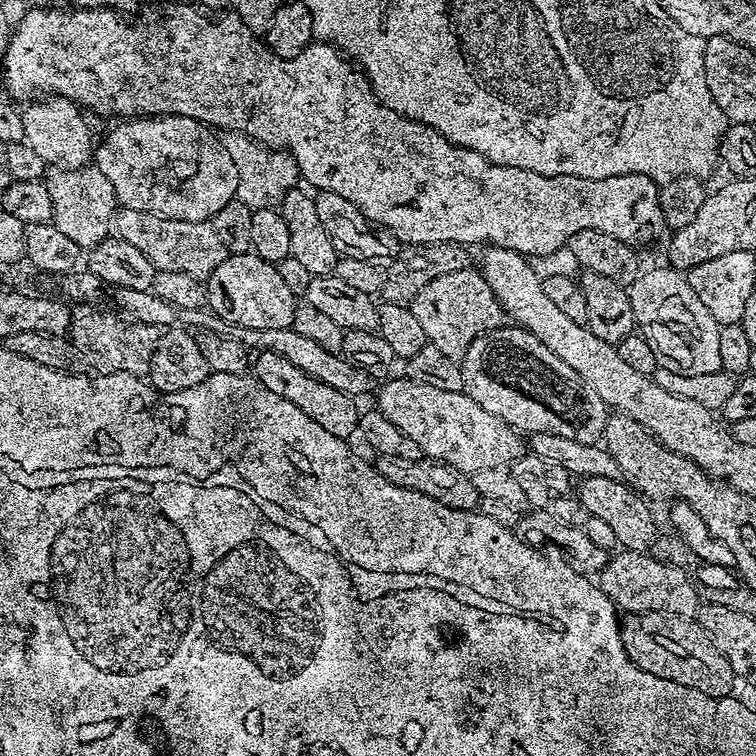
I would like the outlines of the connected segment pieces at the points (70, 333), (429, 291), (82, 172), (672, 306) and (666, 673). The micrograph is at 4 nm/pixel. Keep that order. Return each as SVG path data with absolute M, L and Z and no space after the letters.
M84 304L81 308L78 306L72 308L72 324L68 327L66 333L68 339L82 350L82 356L86 358L88 368L93 373L103 374L106 372L125 372L131 376L147 377L150 370L150 354L154 354L154 346L158 335L157 325L143 324L133 320L119 311L103 312L100 308L91 308L90 305Z
M469 266L454 270L454 274L442 274L424 286L412 298L410 305L414 318L418 318L422 330L426 330L428 343L437 347L447 358L463 361L470 342L491 328L505 323L504 307L494 298L494 290L486 282L483 271Z
M56 166L43 177L46 190L50 192L52 207L51 223L67 234L81 248L87 250L110 235L112 213L118 205L114 186L106 179L106 174L94 166L65 168Z
M671 266L663 267L641 271L628 288L639 335L650 342L650 350L654 350L657 361L667 362L677 372L714 374L721 371L722 353L718 351L720 325L710 310L698 302L698 294L690 290L687 275Z
M665 612L628 614L621 619L620 637L630 662L646 670L646 674L678 682L678 686L690 686L690 690L698 690L707 696L733 695L734 677L730 662L714 650L714 642L710 642L706 630L702 630L695 619L667 616Z

